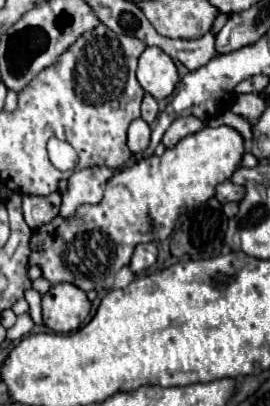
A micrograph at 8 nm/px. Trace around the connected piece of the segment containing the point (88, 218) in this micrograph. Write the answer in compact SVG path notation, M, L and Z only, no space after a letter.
M218 126L218 128L202 128L196 134L184 136L174 148L166 148L162 156L146 156L142 160L136 160L134 164L118 170L104 188L104 198L98 204L82 204L76 214L70 218L62 218L60 214L52 218L48 224L42 224L32 230L30 236L30 266L40 266L42 278L46 278L50 284L56 282L68 282L78 286L84 292L90 290L110 290L114 286L114 272L118 272L122 266L128 264L134 246L140 242L152 242L152 240L164 240L170 236L178 216L194 208L194 204L204 204L214 196L214 188L220 182L230 180L232 172L236 170L236 164L240 164L240 156L244 154L244 140L242 136L230 128L230 126Z

